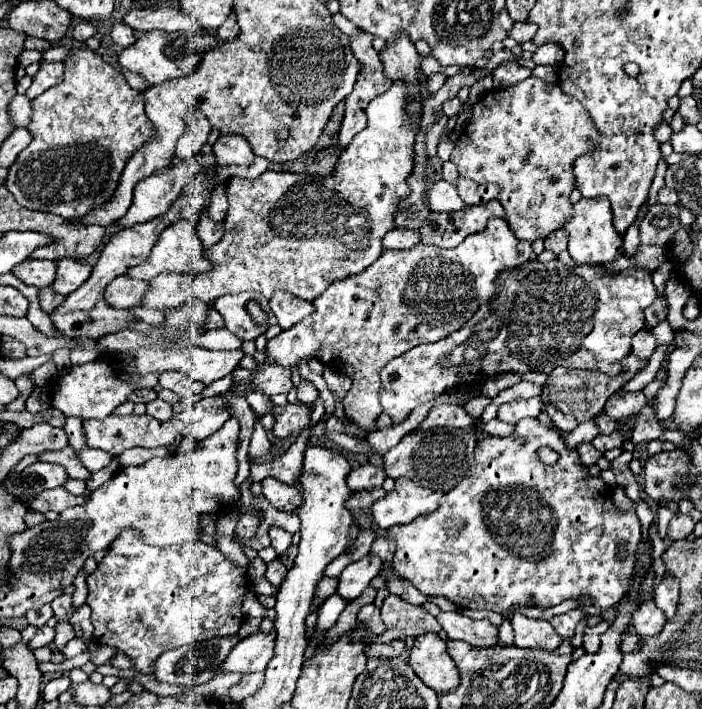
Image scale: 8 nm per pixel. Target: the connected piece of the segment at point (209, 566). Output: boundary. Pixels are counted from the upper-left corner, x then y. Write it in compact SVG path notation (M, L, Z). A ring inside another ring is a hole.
M126 528L110 544L106 558L98 562L96 572L88 576L86 604L92 608L96 640L100 644L122 650L132 658L136 670L140 670L142 674L150 674L156 658L162 652L180 646L192 646L214 636L234 636L244 622L242 602L250 588L252 584L246 570L228 560L216 546L194 542L158 548L146 544L136 528Z

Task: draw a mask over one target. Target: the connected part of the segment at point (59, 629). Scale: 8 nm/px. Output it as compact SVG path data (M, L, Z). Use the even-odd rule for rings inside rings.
M66 620L66 622L58 622L56 624L56 638L54 638L54 644L56 644L56 650L64 650L64 646L74 638L74 628L72 624Z

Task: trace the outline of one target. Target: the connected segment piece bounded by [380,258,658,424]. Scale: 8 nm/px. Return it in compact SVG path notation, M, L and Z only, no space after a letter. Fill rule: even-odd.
M558 258L552 260L552 262L538 262L538 260L530 260L528 264L520 266L520 268L512 268L512 270L504 270L500 276L498 276L498 282L496 282L496 296L492 298L492 304L490 304L490 310L488 312L488 306L480 308L480 312L476 312L476 316L472 320L468 320L468 324L464 324L464 328L452 332L450 336L438 340L438 342L428 342L428 344L420 344L408 352L404 352L402 356L396 356L392 358L380 372L380 378L382 378L382 388L380 388L380 402L382 402L382 408L384 412L392 418L394 424L400 424L402 420L408 418L408 414L420 406L420 404L426 404L430 402L432 398L436 398L440 392L444 392L444 388L456 388L458 382L464 382L464 376L472 374L472 376L478 376L478 374L484 374L484 376L492 376L492 374L504 374L504 372L516 372L516 374L524 374L524 372L546 372L550 374L556 366L566 366L566 368L588 368L588 370L600 370L608 376L616 376L622 368L622 360L630 354L630 340L632 336L644 328L644 310L656 300L656 286L652 282L652 274L646 272L646 270L638 270L638 268L628 268L616 276L610 276L604 272L602 266L594 266L594 264L584 264L584 266L566 266L562 264Z

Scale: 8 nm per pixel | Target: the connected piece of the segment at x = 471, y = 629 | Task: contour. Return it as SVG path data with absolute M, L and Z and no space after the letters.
M440 612L436 618L450 640L464 640L476 648L498 644L498 628L488 620L472 620L462 612Z

